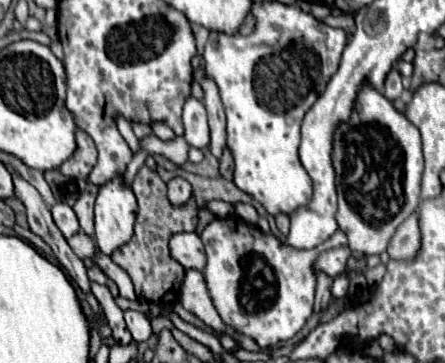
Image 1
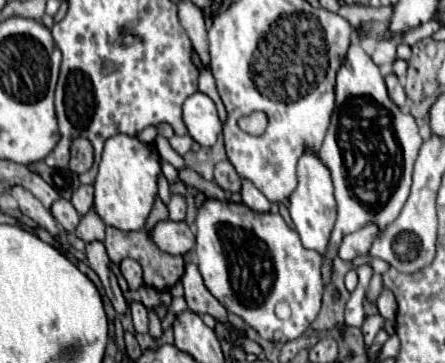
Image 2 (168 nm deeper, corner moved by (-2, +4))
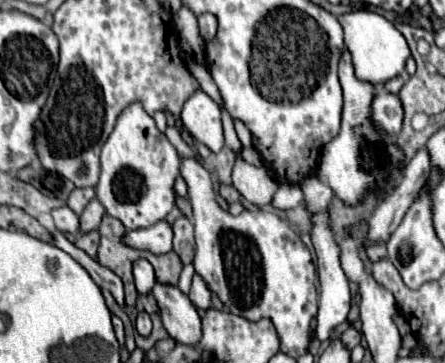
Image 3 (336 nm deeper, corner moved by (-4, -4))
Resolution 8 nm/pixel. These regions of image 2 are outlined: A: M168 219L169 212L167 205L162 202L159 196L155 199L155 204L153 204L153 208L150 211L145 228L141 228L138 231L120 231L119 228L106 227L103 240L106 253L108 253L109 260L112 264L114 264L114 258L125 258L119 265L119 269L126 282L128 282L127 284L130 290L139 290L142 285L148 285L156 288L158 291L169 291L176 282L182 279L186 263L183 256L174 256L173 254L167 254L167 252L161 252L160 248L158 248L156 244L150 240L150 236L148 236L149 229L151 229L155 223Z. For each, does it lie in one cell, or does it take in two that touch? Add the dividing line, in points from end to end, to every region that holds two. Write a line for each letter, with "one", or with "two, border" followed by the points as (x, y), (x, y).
A: two, border (125, 258), (131, 257), (140, 265), (144, 284)

